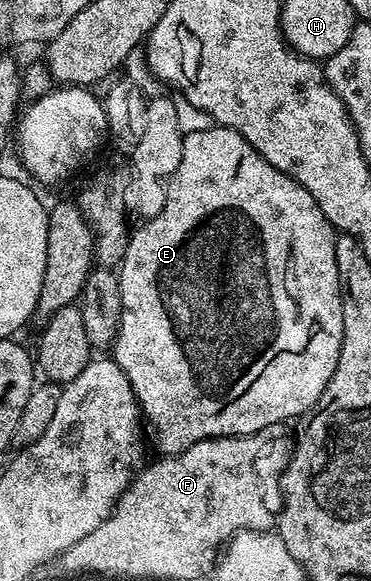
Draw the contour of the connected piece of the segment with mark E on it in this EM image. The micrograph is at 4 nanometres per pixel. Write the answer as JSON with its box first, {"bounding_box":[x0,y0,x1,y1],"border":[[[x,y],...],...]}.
{"bounding_box":[113,126,343,456],"border":[[[214,126],[183,137],[181,162],[167,181],[167,197],[163,209],[150,217],[139,229],[130,233],[118,265],[119,289],[123,313],[119,333],[115,336],[113,359],[129,378],[142,419],[163,456],[176,456],[202,440],[222,436],[247,436],[264,430],[273,423],[290,422],[294,416],[310,413],[321,398],[333,370],[343,341],[343,293],[339,287],[339,271],[335,261],[336,229],[321,214],[321,206],[313,202],[313,194],[293,178],[281,174],[241,134],[232,128]]]}

